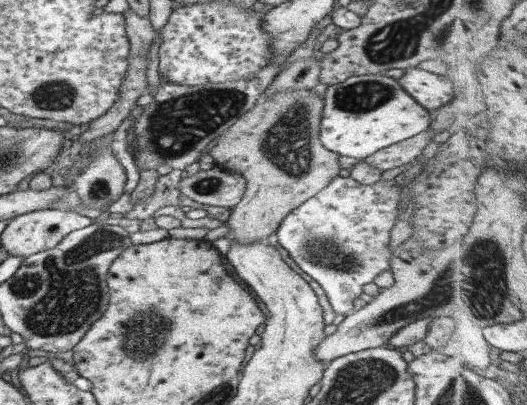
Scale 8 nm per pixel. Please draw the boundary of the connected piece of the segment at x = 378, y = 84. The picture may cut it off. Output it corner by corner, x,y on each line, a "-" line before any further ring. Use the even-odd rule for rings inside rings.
384,74
350,76
338,84
326,87
319,122
319,141
322,147
359,161
376,150
402,143
421,134
430,124
431,115
420,108
398,84
398,80

